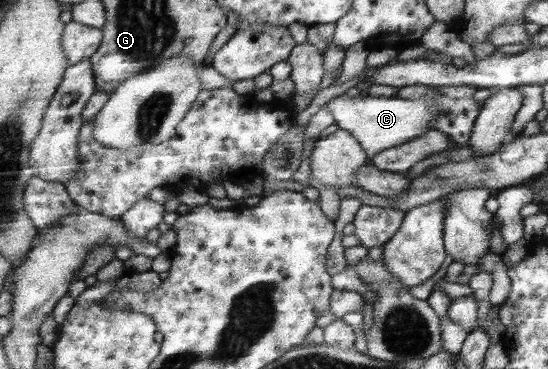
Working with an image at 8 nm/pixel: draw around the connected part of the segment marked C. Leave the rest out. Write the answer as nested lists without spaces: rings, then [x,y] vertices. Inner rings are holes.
[[[343,93],[326,102],[325,106],[333,115],[335,124],[351,132],[362,144],[368,156],[368,162],[381,152],[393,146],[401,146],[429,131],[431,123],[439,117],[442,110],[437,101],[408,99],[401,97],[362,96],[349,97]]]

